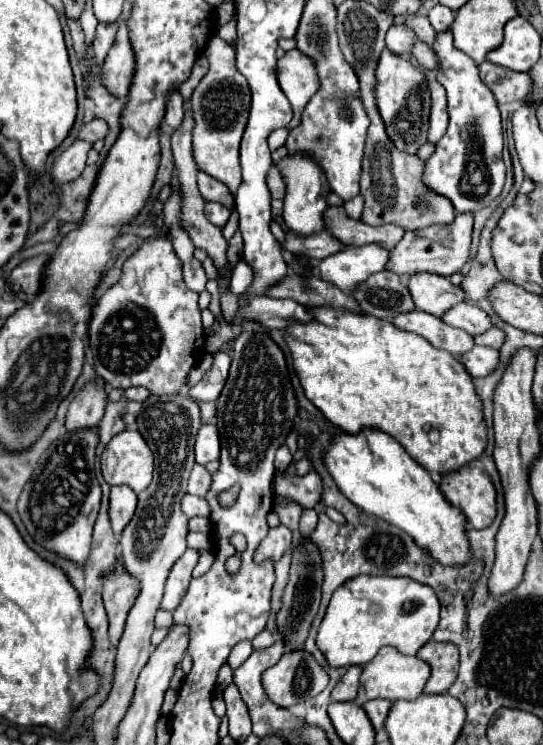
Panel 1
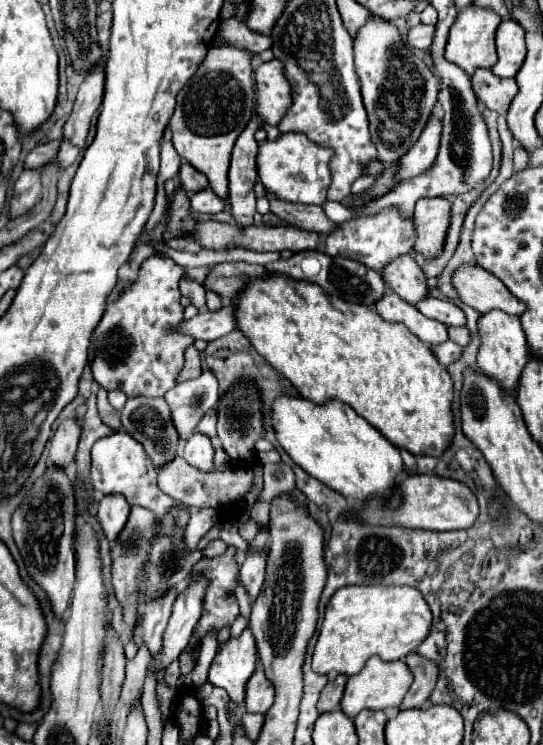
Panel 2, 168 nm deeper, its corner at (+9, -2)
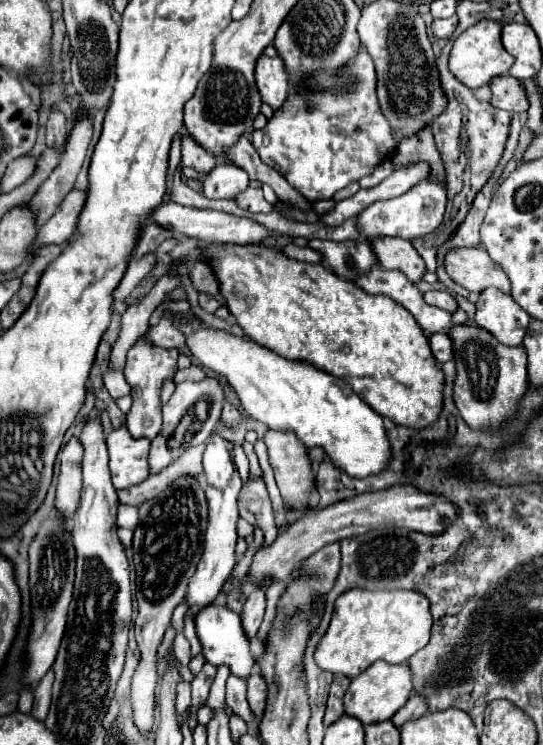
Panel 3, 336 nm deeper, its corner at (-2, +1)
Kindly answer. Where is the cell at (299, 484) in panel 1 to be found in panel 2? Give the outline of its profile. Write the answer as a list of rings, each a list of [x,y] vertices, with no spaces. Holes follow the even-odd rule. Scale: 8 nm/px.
[[[180,454],[176,458],[172,458],[170,462],[166,462],[164,466],[158,468],[158,488],[168,494],[170,498],[188,504],[192,508],[222,508],[222,504],[230,504],[236,502],[238,498],[242,498],[246,494],[246,490],[252,488],[252,470],[248,468],[232,468],[226,472],[200,472],[194,466],[190,466]]]

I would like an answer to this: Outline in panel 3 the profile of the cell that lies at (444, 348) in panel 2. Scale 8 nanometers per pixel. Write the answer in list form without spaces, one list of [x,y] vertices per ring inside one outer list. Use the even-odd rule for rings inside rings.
[[[435,333],[435,335],[431,335],[429,343],[431,343],[431,351],[433,351],[437,363],[445,363],[445,361],[453,359],[451,335],[447,335],[447,333]]]

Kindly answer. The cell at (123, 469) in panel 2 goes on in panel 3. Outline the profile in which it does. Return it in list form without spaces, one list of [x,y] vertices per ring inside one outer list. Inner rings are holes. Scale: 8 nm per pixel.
[[[119,427],[107,435],[109,449],[109,469],[115,489],[127,489],[143,483],[151,475],[149,449],[151,441],[147,437],[135,439],[127,427]]]

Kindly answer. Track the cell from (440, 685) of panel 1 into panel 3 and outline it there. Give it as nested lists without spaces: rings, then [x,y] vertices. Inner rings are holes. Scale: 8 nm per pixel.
[[[413,695],[395,715],[393,715],[393,723],[397,725],[397,727],[401,727],[405,721],[409,721],[409,719],[417,719],[417,717],[421,717],[421,715],[425,715],[427,713],[427,701],[421,697],[421,695]]]

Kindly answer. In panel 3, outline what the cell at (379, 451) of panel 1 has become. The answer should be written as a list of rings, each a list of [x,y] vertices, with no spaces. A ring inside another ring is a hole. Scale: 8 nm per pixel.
[[[207,325],[183,327],[187,347],[205,367],[227,377],[237,391],[243,409],[273,431],[295,431],[307,447],[321,447],[331,463],[355,479],[377,475],[389,467],[393,453],[383,417],[377,415],[363,399],[349,391],[351,387],[309,363],[289,361],[277,353],[249,341],[215,331]]]

